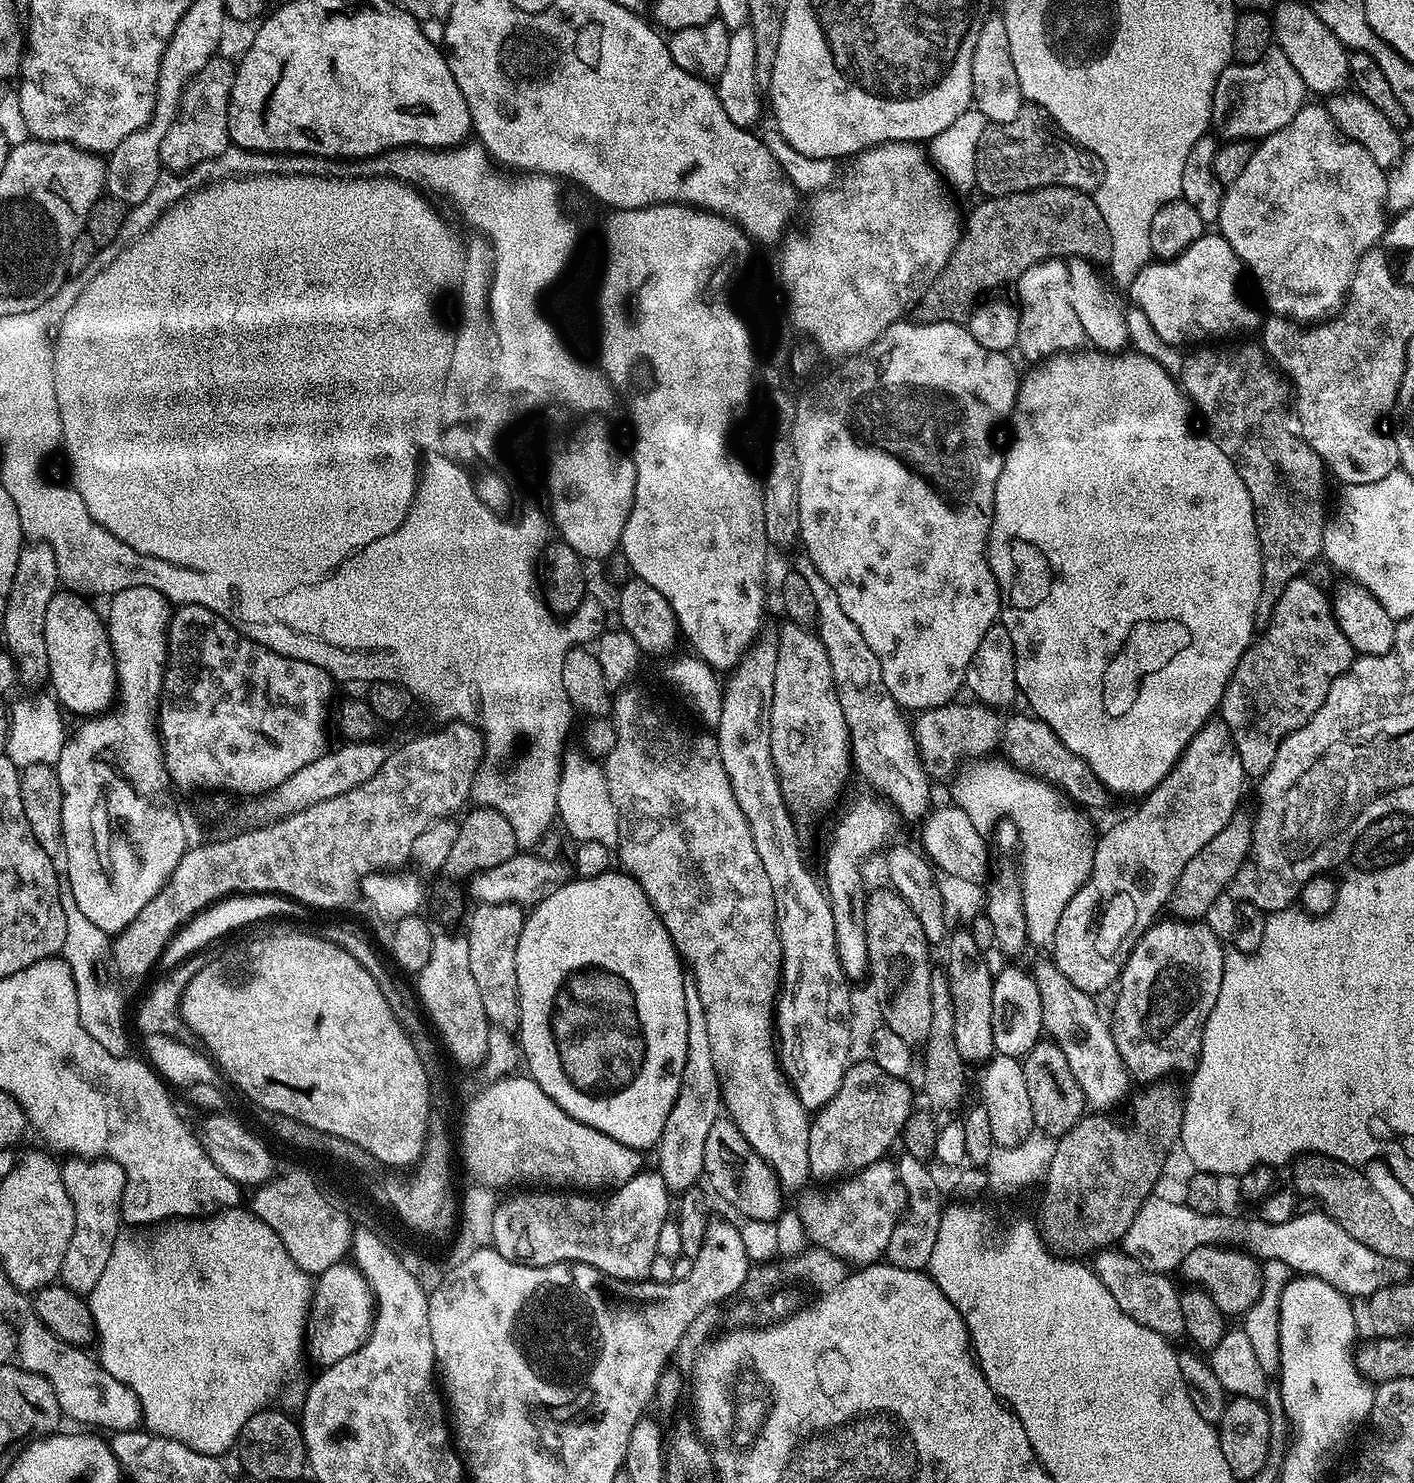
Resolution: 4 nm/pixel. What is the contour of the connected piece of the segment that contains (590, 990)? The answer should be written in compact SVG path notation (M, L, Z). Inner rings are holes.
M584 964L564 974L552 996L548 1020L562 1072L570 1086L588 1100L612 1100L632 1088L650 1062L650 1052L654 1052L656 1038L652 1040L652 1034L660 1036L660 1012L650 1012L650 1000L638 996L626 976L600 964Z

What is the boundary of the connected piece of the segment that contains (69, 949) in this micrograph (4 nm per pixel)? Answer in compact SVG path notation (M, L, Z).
M66 874L60 876L58 898L66 914L66 942L62 958L70 966L70 974L74 978L80 1024L86 1026L86 1034L90 1034L90 1038L94 1038L94 1042L98 1042L102 1050L115 1056L128 1056L130 1050L128 1040L124 1037L124 1004L120 1001L120 992L114 985L96 977L96 967L103 956L105 959L110 948L109 933L98 930L98 926L94 926L94 922L90 922L90 918L82 914L82 909L74 898L74 890L70 890L70 878Z

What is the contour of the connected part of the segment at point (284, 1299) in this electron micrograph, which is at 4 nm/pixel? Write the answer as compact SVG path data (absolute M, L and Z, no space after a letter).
M243 1207L225 1208L207 1218L177 1218L167 1225L168 1233L164 1241L143 1240L140 1236L121 1234L114 1242L114 1250L110 1254L110 1262L106 1262L106 1270L102 1270L102 1278L98 1278L98 1286L87 1293L88 1309L96 1322L96 1336L100 1340L100 1359L98 1364L125 1383L137 1395L143 1411L143 1427L156 1436L165 1436L171 1440L182 1442L194 1450L207 1456L223 1457L223 1452L233 1451L239 1441L242 1426L255 1412L261 1411L269 1403L268 1400L288 1380L288 1375L300 1364L300 1355L306 1352L306 1329L308 1326L308 1310L312 1302L314 1280L295 1264L287 1253L278 1234L251 1210Z

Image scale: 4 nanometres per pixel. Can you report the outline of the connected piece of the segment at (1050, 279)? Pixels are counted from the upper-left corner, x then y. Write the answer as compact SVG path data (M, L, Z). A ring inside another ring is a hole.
M1063 259L1043 260L1030 266L1014 281L1016 288L1015 299L1018 301L1020 309L1020 321L1018 322L1018 342L1016 348L1026 359L1031 362L1040 362L1049 356L1057 354L1072 354L1077 351L1075 344L1076 336L1078 340L1078 328L1076 325L1076 315L1072 309L1072 298L1070 295L1070 268ZM1040 324L1044 327L1044 332L1052 336L1052 340L1040 340Z

